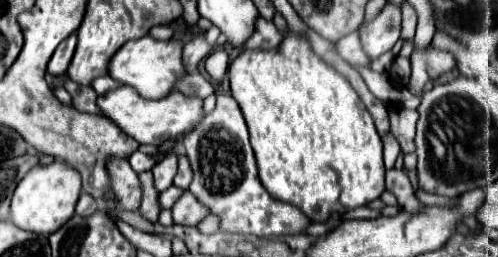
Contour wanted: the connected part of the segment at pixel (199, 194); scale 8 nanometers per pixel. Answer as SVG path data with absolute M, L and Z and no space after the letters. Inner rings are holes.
M218 93L214 111L208 113L188 135L184 135L182 143L194 171L190 191L196 195L196 199L200 199L200 203L208 205L212 213L220 215L222 231L272 237L300 233L304 227L308 227L310 221L300 209L272 199L262 187L256 159L248 141L248 127L232 95Z

